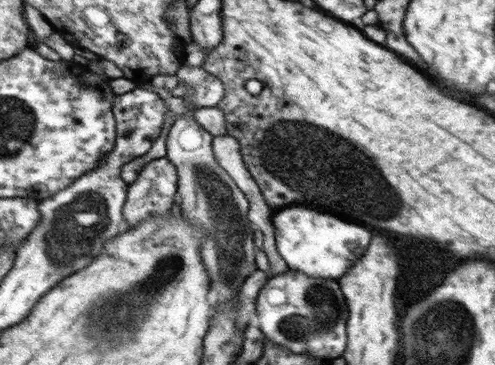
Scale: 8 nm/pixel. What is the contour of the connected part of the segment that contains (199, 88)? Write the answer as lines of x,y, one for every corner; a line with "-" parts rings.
184,63
175,75
179,85
189,87
189,92
182,97
185,102
192,101
200,108
212,108
224,97
224,86
220,79
201,67
192,68

